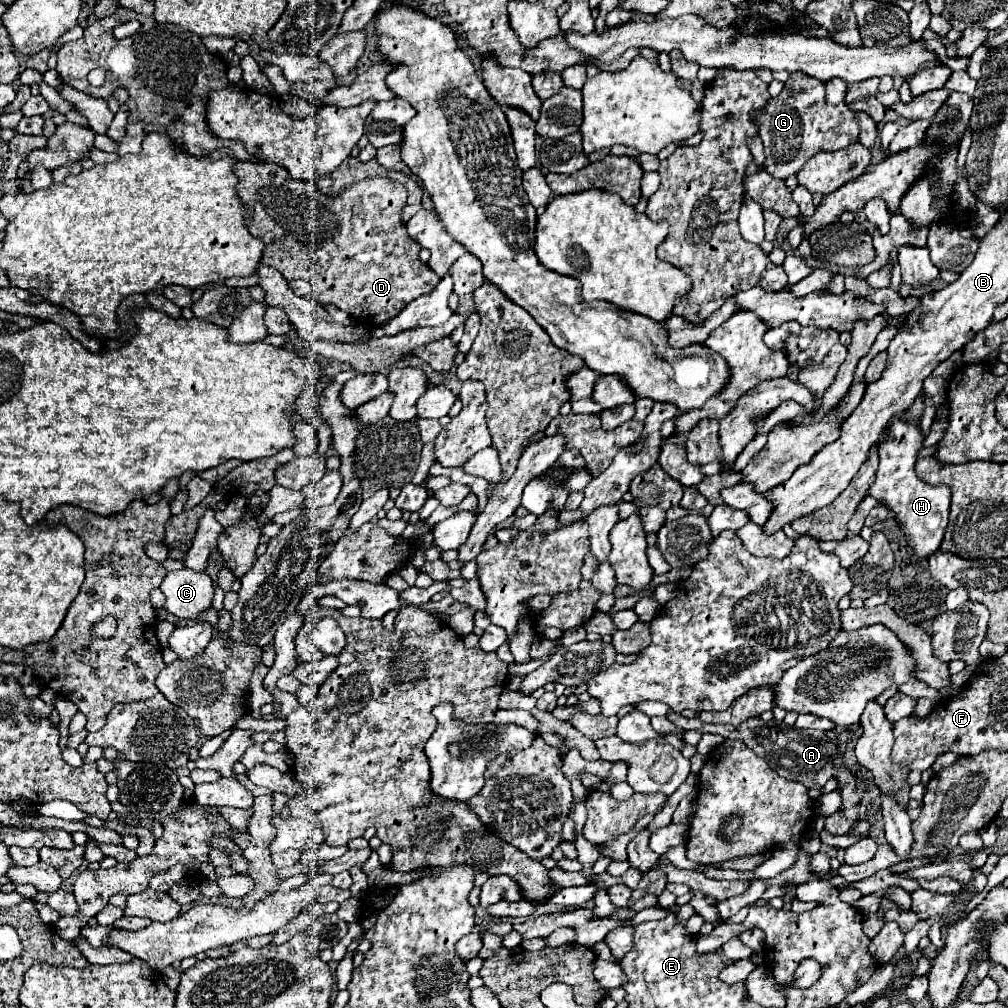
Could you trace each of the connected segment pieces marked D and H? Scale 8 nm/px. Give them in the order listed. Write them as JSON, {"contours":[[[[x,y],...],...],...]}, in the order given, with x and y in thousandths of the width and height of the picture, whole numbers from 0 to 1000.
{"contours":[[[[234,161],[232,163],[232,173],[236,175],[236,196],[240,198],[242,202],[242,218],[246,222],[246,228],[248,232],[256,234],[260,240],[262,240],[262,252],[260,252],[260,262],[264,264],[270,264],[274,266],[286,280],[288,278],[306,278],[310,280],[312,284],[312,298],[315,302],[331,302],[335,304],[337,308],[345,310],[349,317],[355,317],[355,321],[363,321],[365,325],[371,325],[375,321],[383,321],[383,317],[389,317],[391,313],[395,313],[395,310],[407,302],[409,298],[429,290],[435,280],[437,280],[437,274],[427,268],[425,262],[417,260],[415,256],[415,250],[417,250],[417,242],[407,238],[407,234],[403,234],[403,224],[399,222],[397,218],[397,208],[403,200],[403,187],[395,181],[389,181],[385,177],[367,177],[367,179],[361,179],[357,183],[351,183],[351,185],[345,185],[341,190],[337,190],[335,196],[327,196],[327,194],[321,194],[317,188],[315,188],[315,183],[313,181],[300,181],[300,179],[292,179],[288,177],[288,173],[276,165],[276,163],[266,163],[266,161]]],[[[887,415],[883,421],[881,435],[871,442],[873,462],[869,468],[869,476],[863,482],[861,490],[871,496],[871,500],[877,500],[887,510],[887,516],[891,524],[895,526],[901,544],[909,548],[913,554],[923,554],[935,538],[937,524],[940,520],[940,504],[942,504],[942,484],[940,482],[921,482],[907,470],[909,450],[915,444],[915,431],[909,421],[895,419],[893,415]]]]}

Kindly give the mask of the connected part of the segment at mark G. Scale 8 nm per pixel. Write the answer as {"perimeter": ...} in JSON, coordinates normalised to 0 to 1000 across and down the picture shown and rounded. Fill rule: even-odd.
{"perimeter":[[[796,71],[784,73],[776,93],[772,97],[764,97],[756,109],[756,115],[750,119],[754,123],[754,137],[760,153],[758,169],[774,179],[790,173],[810,151],[833,149],[849,141],[853,133],[843,107],[837,101],[829,105],[819,103],[817,81],[806,75],[796,75]]]}

